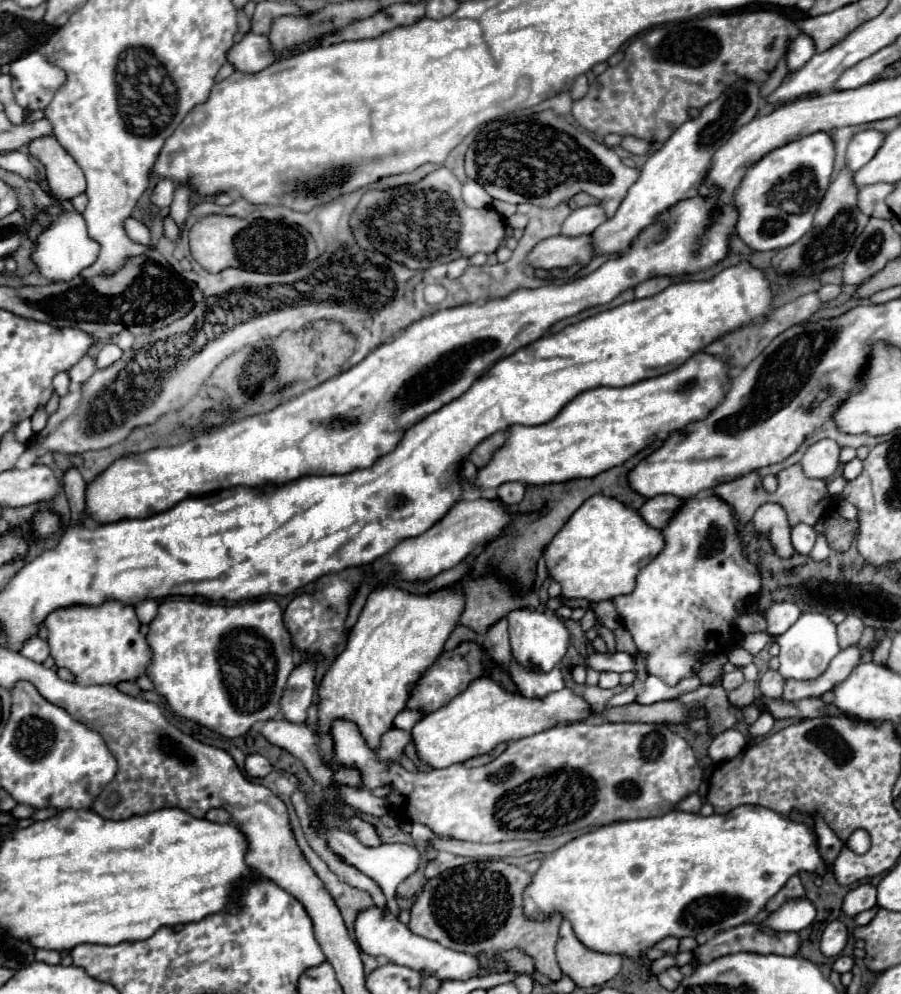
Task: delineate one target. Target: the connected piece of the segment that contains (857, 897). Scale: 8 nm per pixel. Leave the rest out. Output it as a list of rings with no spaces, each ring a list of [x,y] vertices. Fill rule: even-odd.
[[[860,885],[844,897],[842,913],[848,917],[856,917],[862,911],[868,911],[876,905],[876,889],[872,885]]]

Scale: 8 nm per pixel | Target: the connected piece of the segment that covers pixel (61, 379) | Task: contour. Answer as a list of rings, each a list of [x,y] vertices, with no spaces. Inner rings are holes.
[[[58,373],[58,375],[54,377],[54,391],[56,391],[60,397],[68,393],[68,385],[70,385],[68,373]]]

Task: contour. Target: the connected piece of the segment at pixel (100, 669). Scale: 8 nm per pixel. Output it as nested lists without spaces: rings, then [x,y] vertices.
[[[118,601],[104,603],[102,607],[66,607],[54,611],[46,617],[50,657],[56,661],[56,667],[66,667],[78,685],[118,685],[122,681],[136,681],[140,675],[146,675],[148,665],[152,663],[152,649],[146,643],[146,637],[140,633],[140,621],[134,607],[124,607]]]

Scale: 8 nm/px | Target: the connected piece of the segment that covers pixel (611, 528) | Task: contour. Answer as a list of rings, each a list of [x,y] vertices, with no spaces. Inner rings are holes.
[[[594,495],[582,503],[546,547],[546,569],[560,583],[564,599],[598,603],[632,593],[638,569],[650,563],[662,547],[662,533],[646,525],[638,511],[628,509],[612,497]]]

